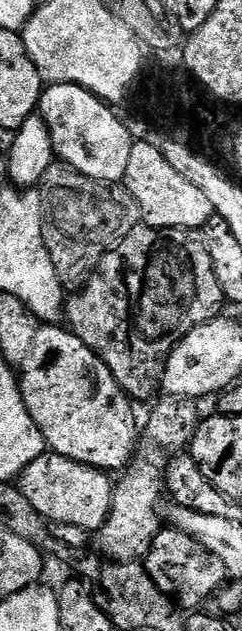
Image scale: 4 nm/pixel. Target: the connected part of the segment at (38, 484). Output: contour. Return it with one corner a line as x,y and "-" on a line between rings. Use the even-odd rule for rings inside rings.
47,452
36,456
32,464
22,469
16,484
20,492
24,492
32,508
36,508
36,512
40,512
40,516
47,522
76,524
76,528
96,532
104,524
104,520
108,520
116,482
107,471
68,460
68,456

